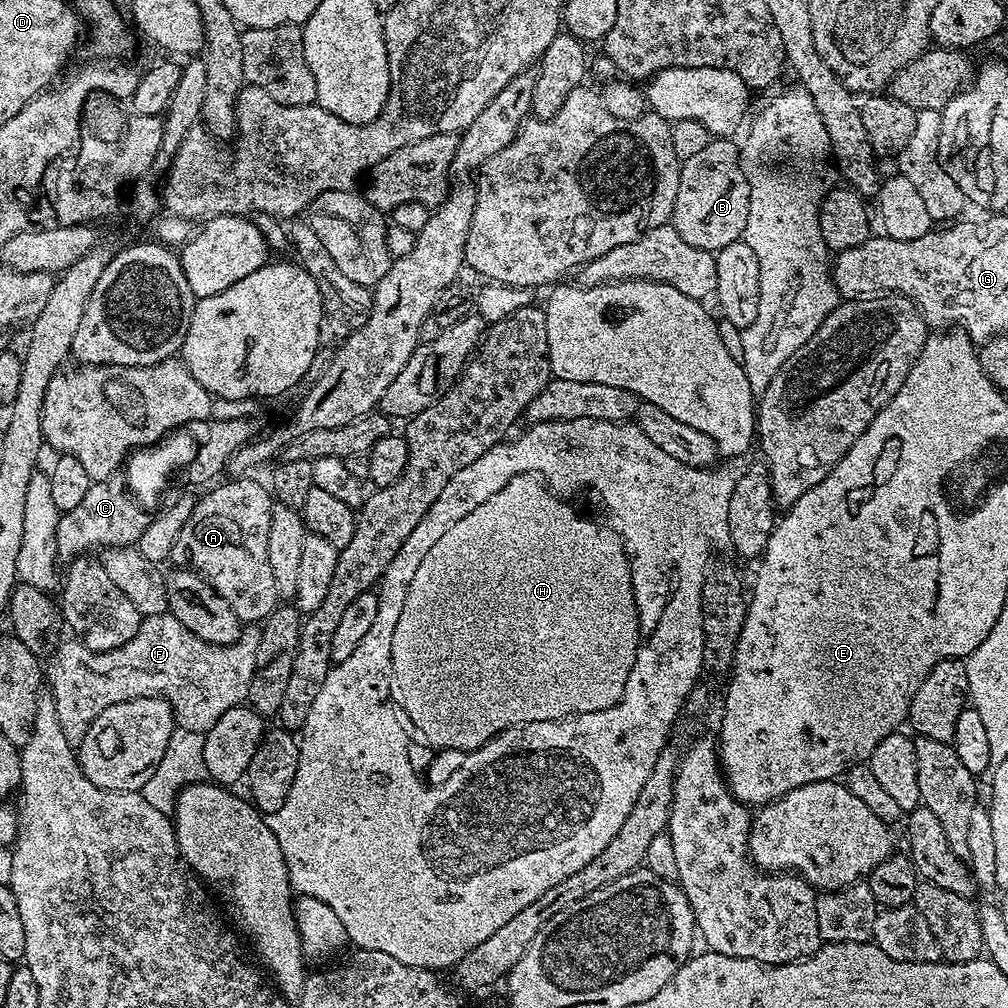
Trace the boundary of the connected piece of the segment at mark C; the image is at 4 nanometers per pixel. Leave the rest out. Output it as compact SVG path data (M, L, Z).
M113 474L92 481L90 491L82 498L79 506L74 510L63 513L58 522L58 553L61 557L75 557L84 554L87 548L103 549L105 546L117 544L135 545L143 536L150 519L147 512L140 504L132 501L128 493L129 481L123 475Z

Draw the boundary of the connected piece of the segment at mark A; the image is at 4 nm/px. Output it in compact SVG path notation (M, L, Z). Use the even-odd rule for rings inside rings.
M232 478L229 484L220 484L213 492L199 497L182 533L182 544L192 555L195 571L212 583L214 588L230 602L236 615L244 622L260 622L278 607L278 593L274 582L274 570L270 570L270 553L266 546L270 542L270 514L274 496L252 478Z

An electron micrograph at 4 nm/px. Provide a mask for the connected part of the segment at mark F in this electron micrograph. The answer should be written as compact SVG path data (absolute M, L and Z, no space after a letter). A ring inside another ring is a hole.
M162 612L157 616L146 616L141 619L138 630L130 642L121 648L95 652L90 650L79 638L71 638L56 648L52 656L52 665L46 668L46 684L56 703L58 722L62 726L62 734L66 734L66 742L79 746L82 738L86 738L86 730L110 706L123 700L132 700L136 696L155 696L162 694L172 705L172 713L179 727L207 734L226 714L226 710L239 708L248 700L251 679L256 670L256 651L258 650L261 629L248 626L241 631L239 640L234 644L211 644L187 629L174 615Z

